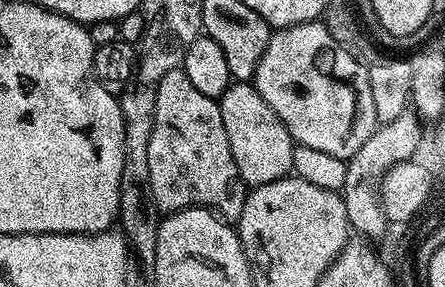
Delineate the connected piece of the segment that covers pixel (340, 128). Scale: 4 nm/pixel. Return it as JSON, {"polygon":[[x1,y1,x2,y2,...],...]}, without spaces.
{"polygon":[[320,20,276,30,269,38,267,51,263,51,263,59,259,59,252,84,257,86,259,95,263,95,267,107,279,115,296,144,316,147,318,151,348,159,367,143,367,139,371,139,379,127,375,102,371,99,368,68,343,51]]}

